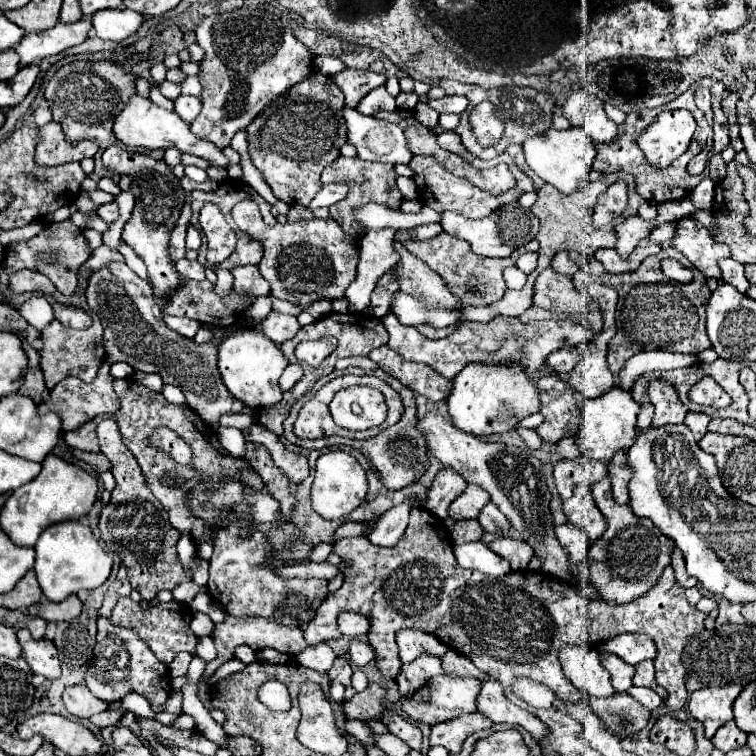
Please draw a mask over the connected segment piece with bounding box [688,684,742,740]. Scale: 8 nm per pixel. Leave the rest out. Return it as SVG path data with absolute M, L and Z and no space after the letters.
M724 684L718 688L700 688L690 696L688 708L696 720L706 728L706 738L714 738L716 730L732 720L732 704L742 692L738 684Z

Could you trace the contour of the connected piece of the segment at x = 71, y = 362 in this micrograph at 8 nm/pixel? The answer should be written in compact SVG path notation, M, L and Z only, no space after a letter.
M77 286L75 290L74 298L64 298L62 302L64 304L70 304L70 306L78 306L85 310L92 319L92 326L86 328L86 330L74 330L74 328L66 328L62 322L58 320L52 320L50 326L42 332L42 350L40 350L40 368L44 372L44 378L46 378L46 388L54 388L60 380L68 378L68 376L74 376L74 378L80 378L84 382L92 382L96 378L96 372L100 368L100 364L104 362L104 350L102 350L102 324L100 324L100 318L96 316L96 313L90 310L85 297L85 289Z

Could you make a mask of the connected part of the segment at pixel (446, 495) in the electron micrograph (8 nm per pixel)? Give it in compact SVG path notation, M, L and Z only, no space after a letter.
M452 468L440 470L428 490L426 510L430 510L438 518L446 518L450 502L466 490L466 484L468 482L460 474L456 474Z

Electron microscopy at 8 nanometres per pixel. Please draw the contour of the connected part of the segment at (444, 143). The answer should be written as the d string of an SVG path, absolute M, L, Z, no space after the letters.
M442 132L438 134L438 144L450 152L456 152L460 156L470 156L470 152L460 144L460 136L454 132Z

